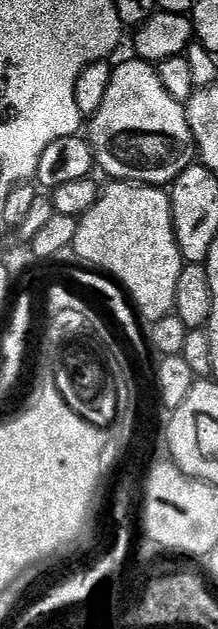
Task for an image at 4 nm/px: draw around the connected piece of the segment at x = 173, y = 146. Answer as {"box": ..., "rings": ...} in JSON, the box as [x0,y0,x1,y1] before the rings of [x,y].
{"box":[88,59,196,186],"rings":[[[129,59],[114,68],[100,110],[89,117],[88,139],[94,159],[97,167],[103,168],[115,181],[169,186],[196,160],[186,109],[164,90],[155,65]]]}

